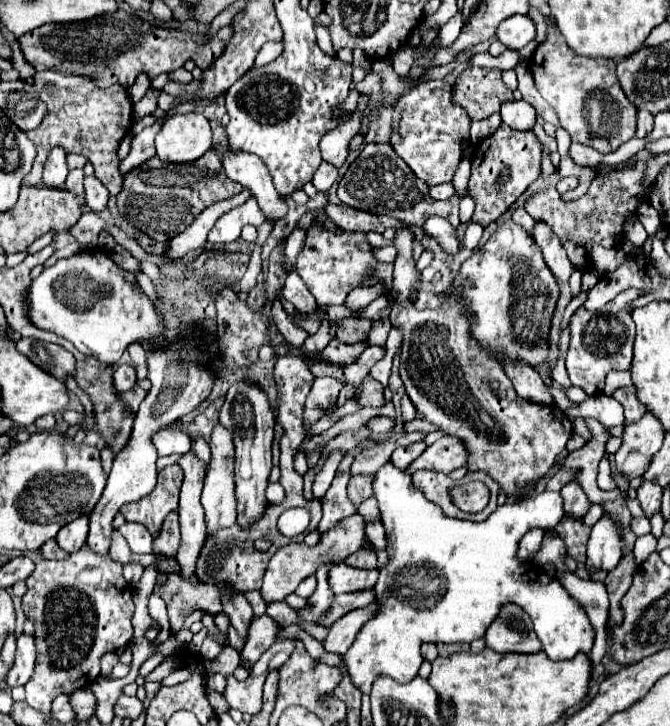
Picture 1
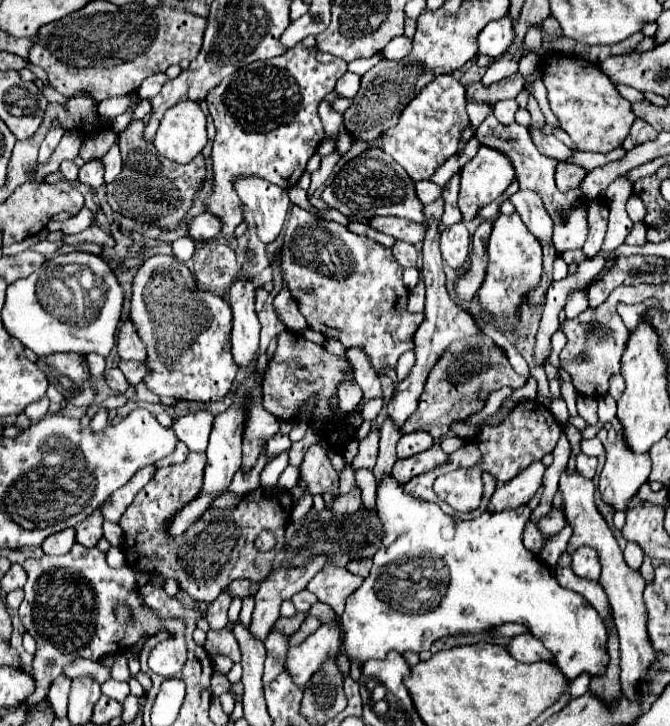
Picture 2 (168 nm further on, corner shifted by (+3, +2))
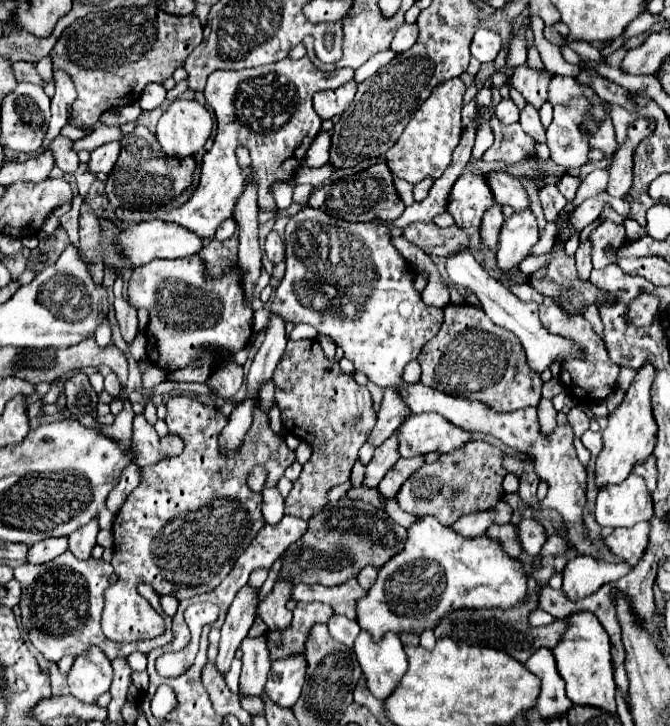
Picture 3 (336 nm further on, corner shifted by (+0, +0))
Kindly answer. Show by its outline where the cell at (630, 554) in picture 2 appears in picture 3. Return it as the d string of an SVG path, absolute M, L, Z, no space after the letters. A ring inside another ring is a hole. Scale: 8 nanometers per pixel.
M578 555L570 559L564 567L564 593L570 599L582 599L592 595L603 584L618 580L630 573L632 565L626 561L620 563L607 563L586 555Z

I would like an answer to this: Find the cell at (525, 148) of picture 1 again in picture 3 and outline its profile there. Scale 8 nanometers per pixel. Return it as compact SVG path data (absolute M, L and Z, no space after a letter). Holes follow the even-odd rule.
M468 167L454 183L448 199L448 211L456 219L460 229L480 227L482 215L494 205L494 195L490 185L486 185L486 175L478 167Z

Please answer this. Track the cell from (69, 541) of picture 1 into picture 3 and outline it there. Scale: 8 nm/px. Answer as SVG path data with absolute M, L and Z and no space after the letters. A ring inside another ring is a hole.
M56 537L56 539L46 539L30 547L28 551L28 561L30 563L46 563L58 555L68 551L68 537Z

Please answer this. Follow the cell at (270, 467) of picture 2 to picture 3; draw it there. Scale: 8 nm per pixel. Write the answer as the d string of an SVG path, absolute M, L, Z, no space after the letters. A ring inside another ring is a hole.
M278 487L264 489L262 495L264 495L264 503L262 503L264 519L266 519L266 523L276 525L282 519L282 515L284 515L284 497L280 495Z

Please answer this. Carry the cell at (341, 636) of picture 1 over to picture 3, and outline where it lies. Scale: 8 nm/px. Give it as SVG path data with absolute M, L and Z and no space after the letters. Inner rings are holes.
M304 653L276 659L268 673L268 683L264 691L274 703L282 707L292 707L294 701L298 701L300 697L306 679L306 669L308 669L308 661Z

